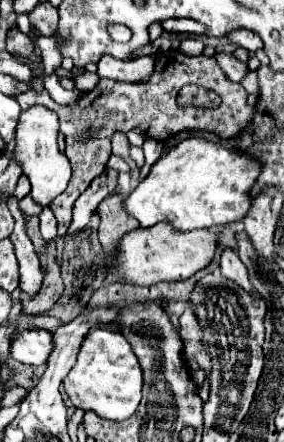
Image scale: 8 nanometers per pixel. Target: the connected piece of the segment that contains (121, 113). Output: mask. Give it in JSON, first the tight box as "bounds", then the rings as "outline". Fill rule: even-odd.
{"bounds":[16,51,254,237],"outline":[[[170,51],[170,57],[154,59],[154,73],[148,81],[142,83],[120,83],[110,79],[100,79],[98,85],[82,93],[74,105],[58,105],[48,91],[34,93],[26,91],[16,97],[22,109],[30,109],[32,105],[44,105],[58,113],[60,117],[60,133],[66,137],[66,157],[72,165],[72,179],[64,193],[60,193],[48,207],[58,219],[58,237],[62,237],[72,221],[72,205],[80,197],[80,193],[90,185],[90,181],[104,173],[106,163],[112,155],[110,141],[116,131],[128,133],[130,129],[142,129],[146,137],[156,141],[166,141],[168,137],[186,131],[186,129],[202,129],[202,131],[218,131],[224,139],[236,137],[246,125],[250,125],[254,117],[254,107],[248,107],[248,95],[240,83],[230,81],[216,63],[216,57],[188,57],[182,51]],[[188,85],[200,85],[212,89],[220,95],[222,103],[216,109],[184,109],[176,103],[178,91]]]}

